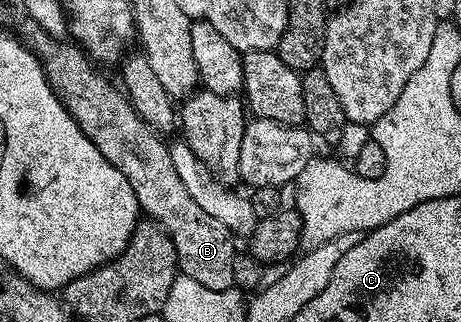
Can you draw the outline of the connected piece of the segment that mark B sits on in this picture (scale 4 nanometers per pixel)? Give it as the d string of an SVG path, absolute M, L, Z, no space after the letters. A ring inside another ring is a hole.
M21 16L17 30L25 45L45 67L50 84L87 140L91 140L91 144L95 144L95 148L107 156L109 163L127 176L137 197L138 207L144 213L146 210L153 217L150 219L169 235L177 249L180 273L191 276L199 284L215 291L230 289L237 255L236 237L229 227L204 212L191 198L172 163L170 147L161 143L164 141L137 115L128 97L118 87L117 91L89 64L90 59L82 49L48 34L35 19L28 16Z

